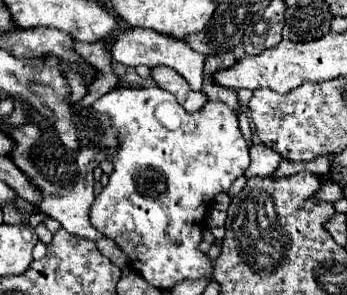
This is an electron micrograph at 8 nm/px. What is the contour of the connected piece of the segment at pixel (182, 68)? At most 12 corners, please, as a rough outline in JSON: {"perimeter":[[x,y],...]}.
{"perimeter":[[140,28],[118,32],[110,54],[124,66],[168,66],[202,88],[204,56]]}

